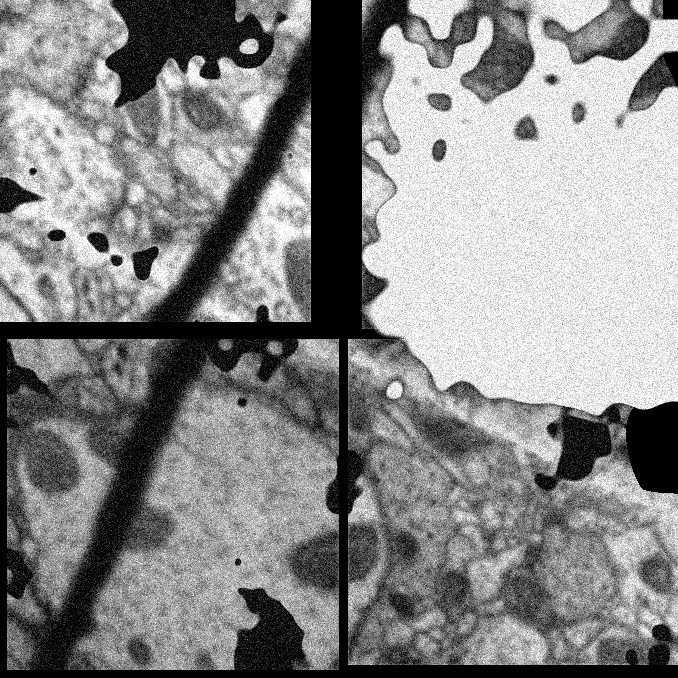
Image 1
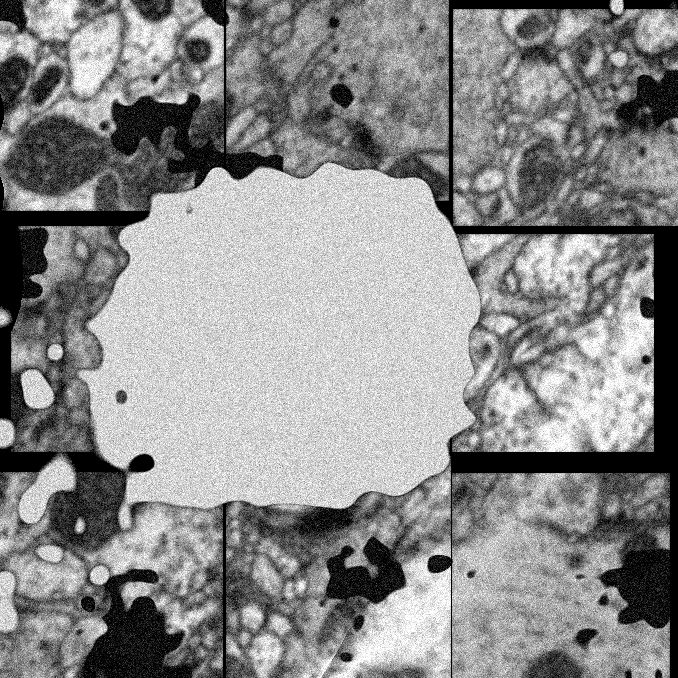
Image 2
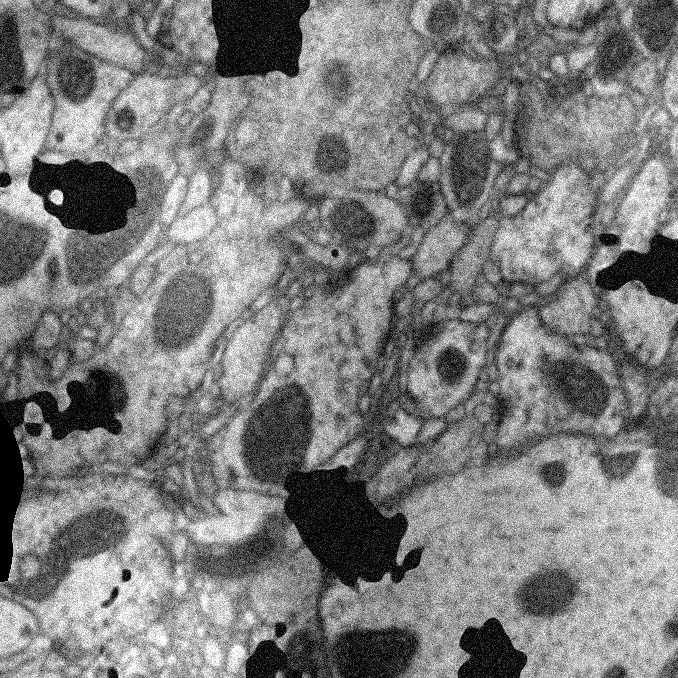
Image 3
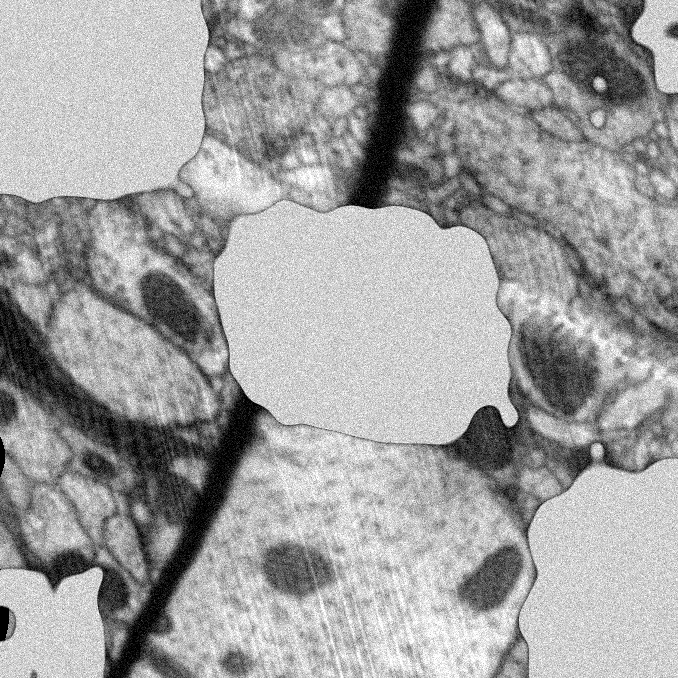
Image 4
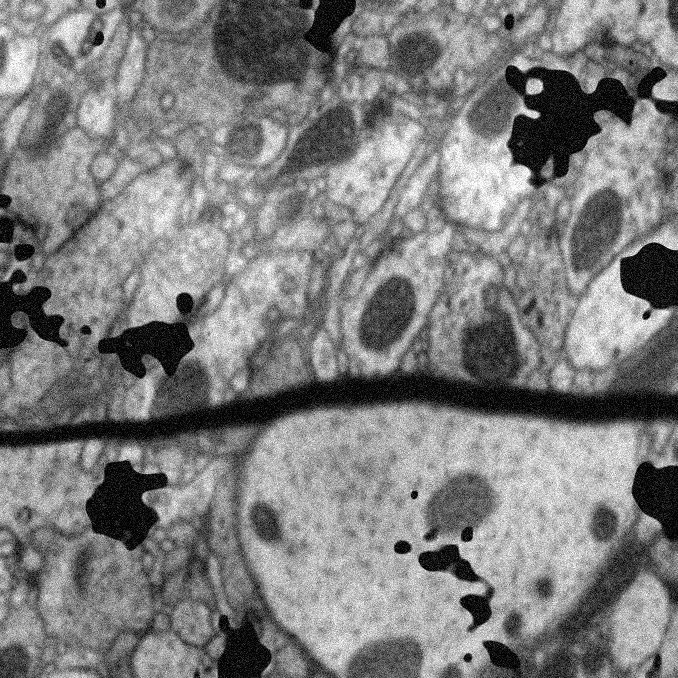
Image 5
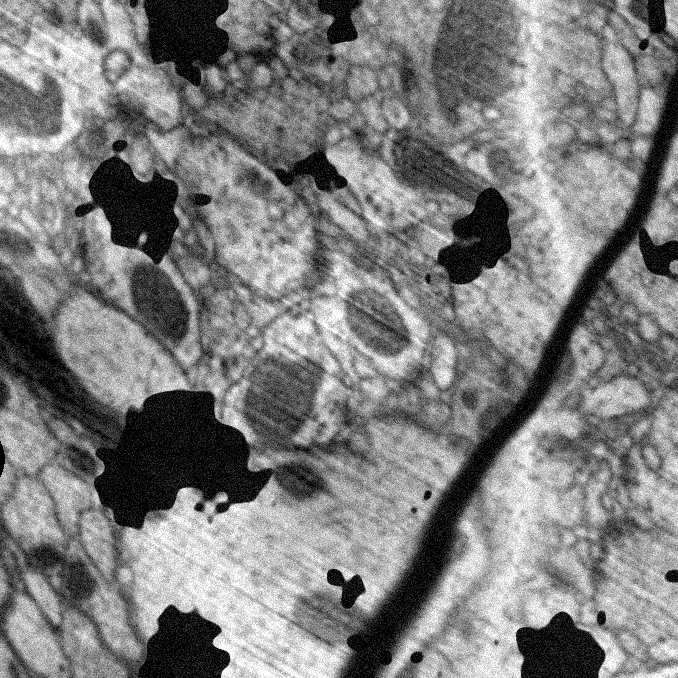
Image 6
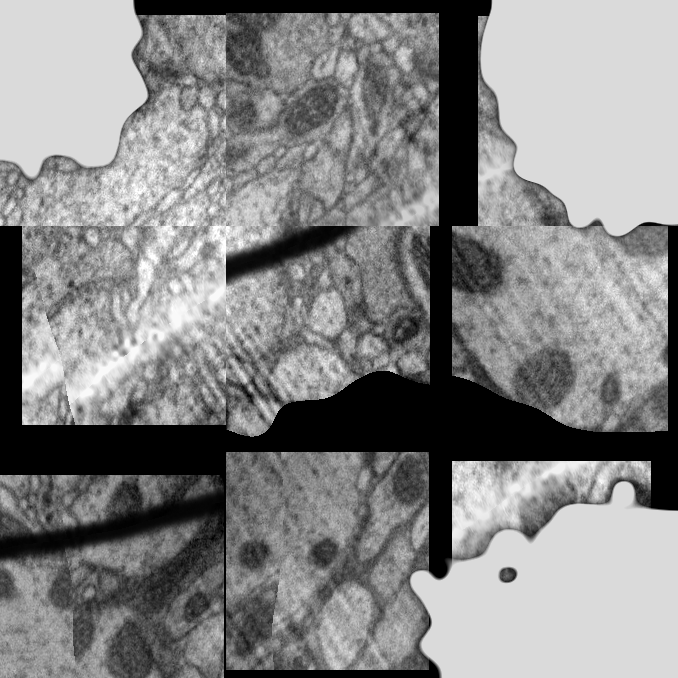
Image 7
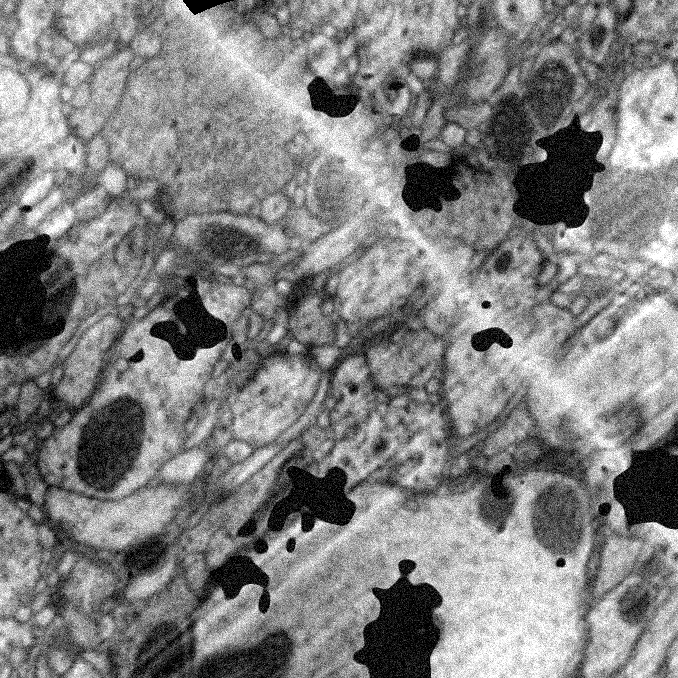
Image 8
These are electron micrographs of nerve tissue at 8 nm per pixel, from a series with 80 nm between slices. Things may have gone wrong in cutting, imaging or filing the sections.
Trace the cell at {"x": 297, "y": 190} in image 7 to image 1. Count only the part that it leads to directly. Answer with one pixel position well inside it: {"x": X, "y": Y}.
{"x": 195, "y": 163}

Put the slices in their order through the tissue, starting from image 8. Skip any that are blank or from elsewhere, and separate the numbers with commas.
8, 2, 3, 1, 7, 4, 6, 5

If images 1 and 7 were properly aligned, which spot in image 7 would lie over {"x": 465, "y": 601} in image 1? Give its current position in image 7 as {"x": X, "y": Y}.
{"x": 351, "y": 329}

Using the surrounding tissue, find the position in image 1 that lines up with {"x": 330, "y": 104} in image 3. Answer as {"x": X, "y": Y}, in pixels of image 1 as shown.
{"x": 266, "y": 1}

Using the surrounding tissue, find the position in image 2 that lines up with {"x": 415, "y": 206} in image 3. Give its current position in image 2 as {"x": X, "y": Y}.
{"x": 475, "y": 208}

